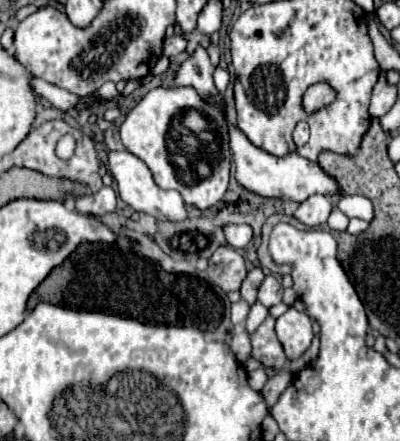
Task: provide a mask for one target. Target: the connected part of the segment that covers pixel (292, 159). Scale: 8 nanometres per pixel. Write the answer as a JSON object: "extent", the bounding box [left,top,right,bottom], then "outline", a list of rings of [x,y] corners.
{"extent":[230,126,336,202],"outline":[[[232,126],[230,130],[230,148],[232,148],[232,160],[236,164],[236,180],[262,196],[268,198],[282,198],[292,202],[302,202],[310,194],[324,194],[324,196],[336,196],[336,182],[324,174],[324,170],[316,162],[308,162],[306,158],[298,154],[288,154],[288,158],[276,158],[260,148],[256,148],[238,128]]]}

